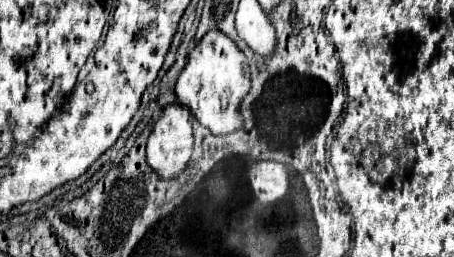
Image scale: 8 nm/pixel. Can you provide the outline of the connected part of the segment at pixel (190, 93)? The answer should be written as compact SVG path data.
M208 31L202 41L190 51L190 61L176 81L176 95L182 105L190 107L192 115L212 131L212 135L228 135L244 127L238 119L238 107L250 91L250 65L238 45L222 31Z

